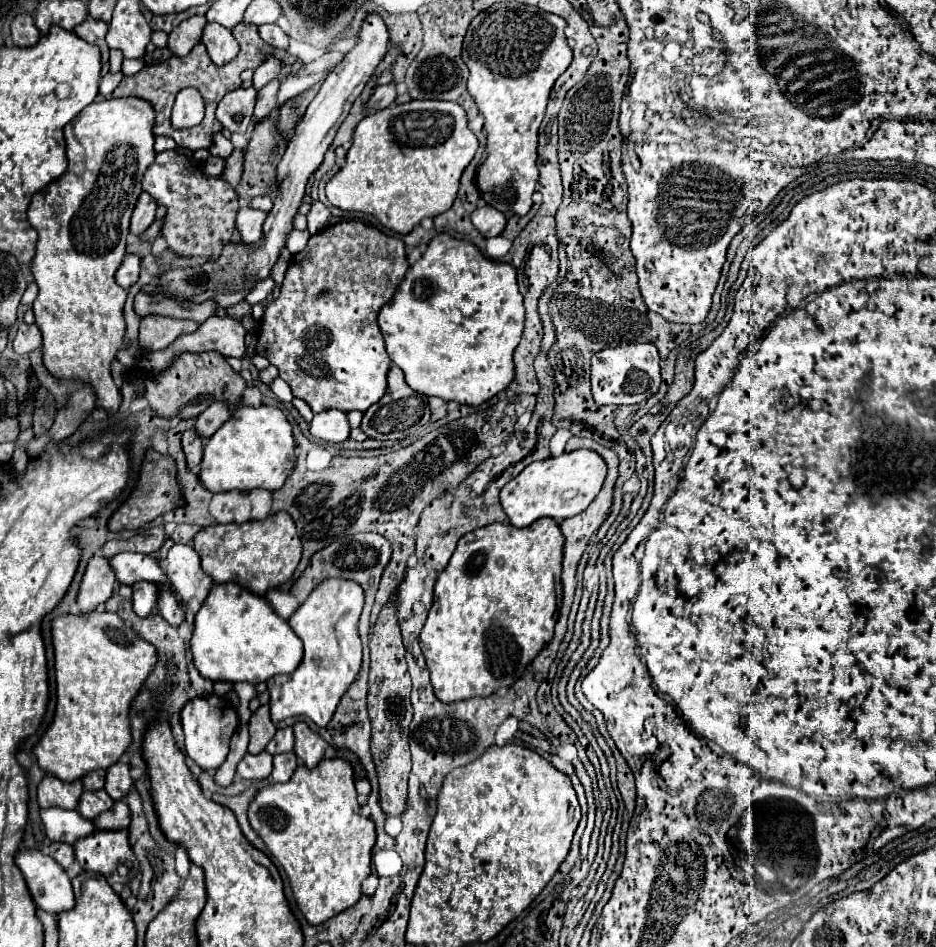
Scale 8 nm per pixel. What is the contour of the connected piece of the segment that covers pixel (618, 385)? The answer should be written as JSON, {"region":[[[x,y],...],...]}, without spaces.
{"region":[[[633,343],[623,347],[607,347],[591,359],[591,389],[599,405],[639,405],[659,391],[661,385],[661,357],[651,343]]]}

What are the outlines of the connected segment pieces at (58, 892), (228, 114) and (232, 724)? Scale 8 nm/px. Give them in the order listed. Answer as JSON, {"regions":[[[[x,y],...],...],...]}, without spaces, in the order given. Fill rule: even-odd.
{"regions":[[[[31,849],[21,851],[15,859],[39,909],[59,915],[61,911],[75,907],[71,881],[67,873],[57,865],[57,861],[53,861],[53,857]]],[[[239,87],[235,91],[229,91],[219,101],[219,107],[217,107],[217,119],[221,121],[221,125],[231,133],[245,133],[253,117],[255,95],[257,91],[253,87],[251,89]]],[[[217,695],[195,697],[181,711],[181,725],[185,733],[185,749],[187,755],[205,771],[215,771],[229,753],[229,741],[239,725],[237,709],[225,699]]]]}

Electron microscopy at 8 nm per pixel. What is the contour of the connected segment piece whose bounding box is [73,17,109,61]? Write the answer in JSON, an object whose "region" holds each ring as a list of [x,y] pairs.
{"region":[[[87,17],[81,25],[77,25],[77,29],[73,29],[83,41],[87,43],[95,43],[99,49],[101,49],[101,55],[103,55],[103,61],[107,59],[109,55],[109,47],[105,45],[105,33],[107,33],[107,23],[99,21],[99,19],[93,19],[93,17]]]}

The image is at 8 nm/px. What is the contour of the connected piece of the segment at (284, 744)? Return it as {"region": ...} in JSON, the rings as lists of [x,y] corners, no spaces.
{"region":[[[283,727],[275,733],[275,737],[271,739],[271,743],[267,745],[267,751],[271,755],[277,755],[277,753],[289,753],[293,751],[293,745],[295,745],[295,735],[293,735],[293,727]]]}

